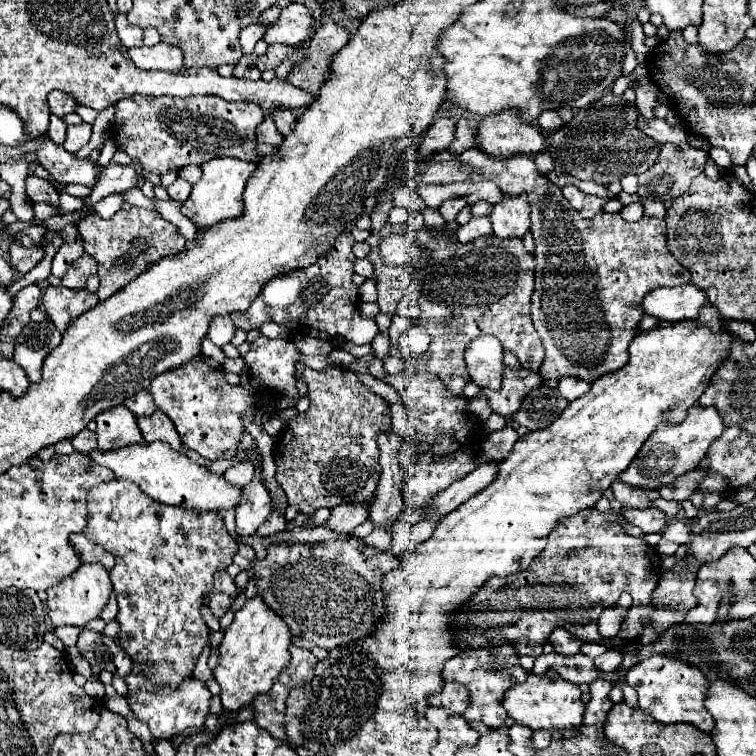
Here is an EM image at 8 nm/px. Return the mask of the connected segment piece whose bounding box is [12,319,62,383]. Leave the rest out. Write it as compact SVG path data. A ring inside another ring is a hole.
M44 319L40 323L30 321L22 333L16 337L14 361L26 371L26 377L34 383L42 377L42 363L46 355L58 347L62 341L62 333L52 325L52 321Z

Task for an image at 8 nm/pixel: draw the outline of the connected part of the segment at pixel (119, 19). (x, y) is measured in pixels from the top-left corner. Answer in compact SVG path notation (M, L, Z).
M116 15L116 29L118 37L124 47L140 47L142 45L142 29L136 25L130 25L126 15Z

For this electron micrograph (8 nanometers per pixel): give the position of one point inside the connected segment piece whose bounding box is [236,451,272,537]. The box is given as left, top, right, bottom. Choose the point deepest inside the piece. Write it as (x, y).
(252, 512)

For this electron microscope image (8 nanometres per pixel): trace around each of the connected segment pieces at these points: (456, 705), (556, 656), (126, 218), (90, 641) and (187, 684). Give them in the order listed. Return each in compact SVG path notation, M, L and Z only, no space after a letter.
M444 683L442 693L432 695L428 701L434 707L446 707L454 713L464 713L466 707L470 705L470 695L468 689L460 683Z
M550 653L550 655L540 655L536 657L536 663L534 663L534 669L532 673L536 675L544 675L548 669L554 669L560 677L568 679L570 683L592 683L600 677L604 677L606 681L622 681L624 679L624 671L612 671L612 673L602 673L596 669L594 665L594 659L592 657L586 657L582 653L578 655L572 655L572 657L566 657L566 655L560 655L560 653Z
M132 207L130 211L120 209L110 219L102 219L96 213L88 215L78 223L78 233L84 239L84 251L98 263L100 287L96 295L102 301L124 289L132 279L136 279L164 255L176 255L186 247L186 239L180 235L176 225L162 219L156 211L142 207Z
M84 629L78 637L78 649L92 667L108 669L118 677L126 677L132 671L132 661L128 661L126 653L114 643L114 639L104 633Z
M188 677L182 681L180 689L170 691L170 689L160 689L158 693L128 693L126 695L130 709L140 721L146 721L150 725L150 733L154 739L172 739L174 733L182 733L188 727L202 727L204 719L210 709L210 691L206 689L204 681L198 681L194 677Z

